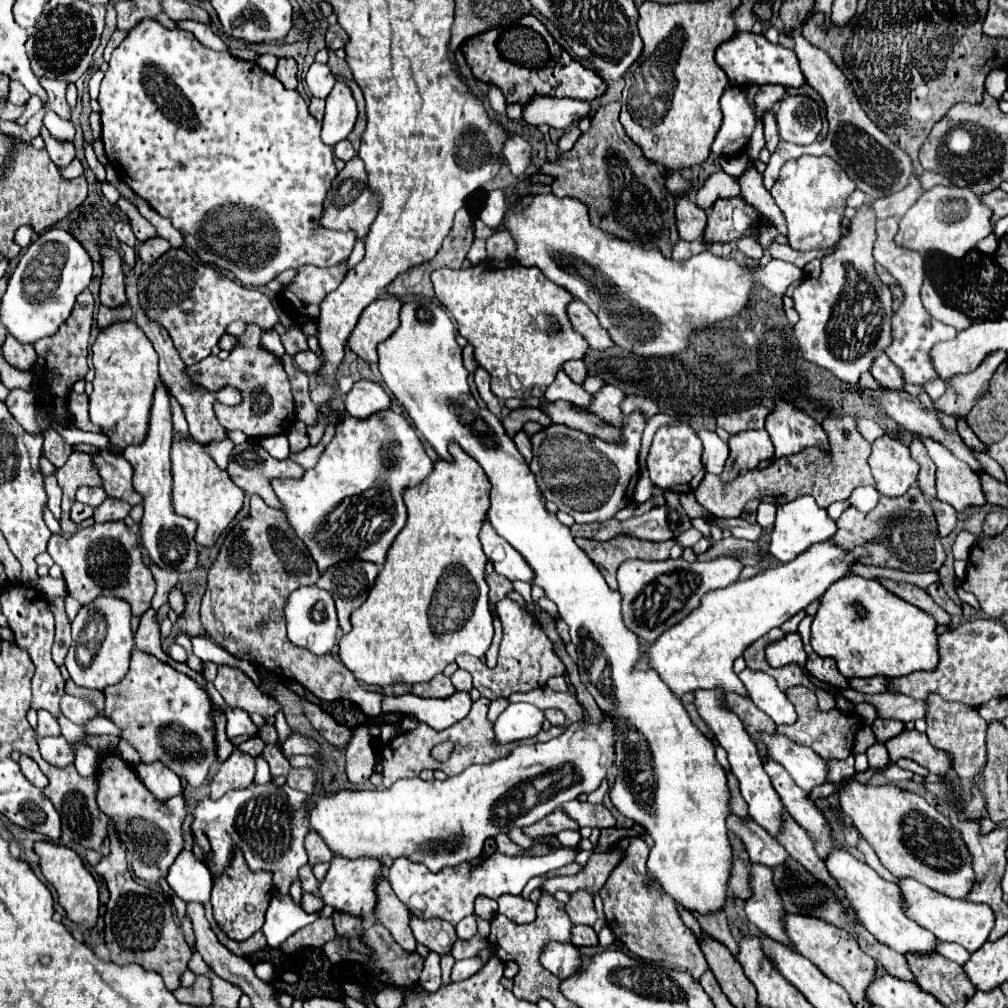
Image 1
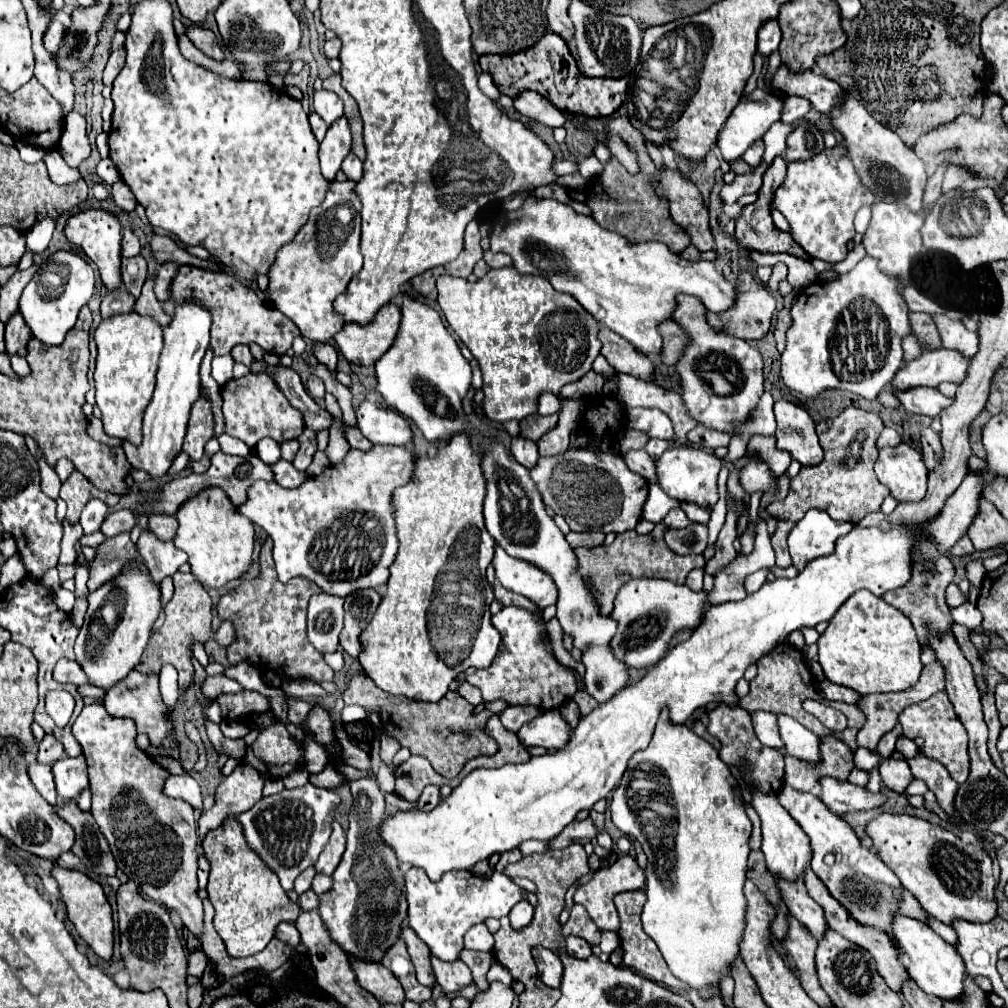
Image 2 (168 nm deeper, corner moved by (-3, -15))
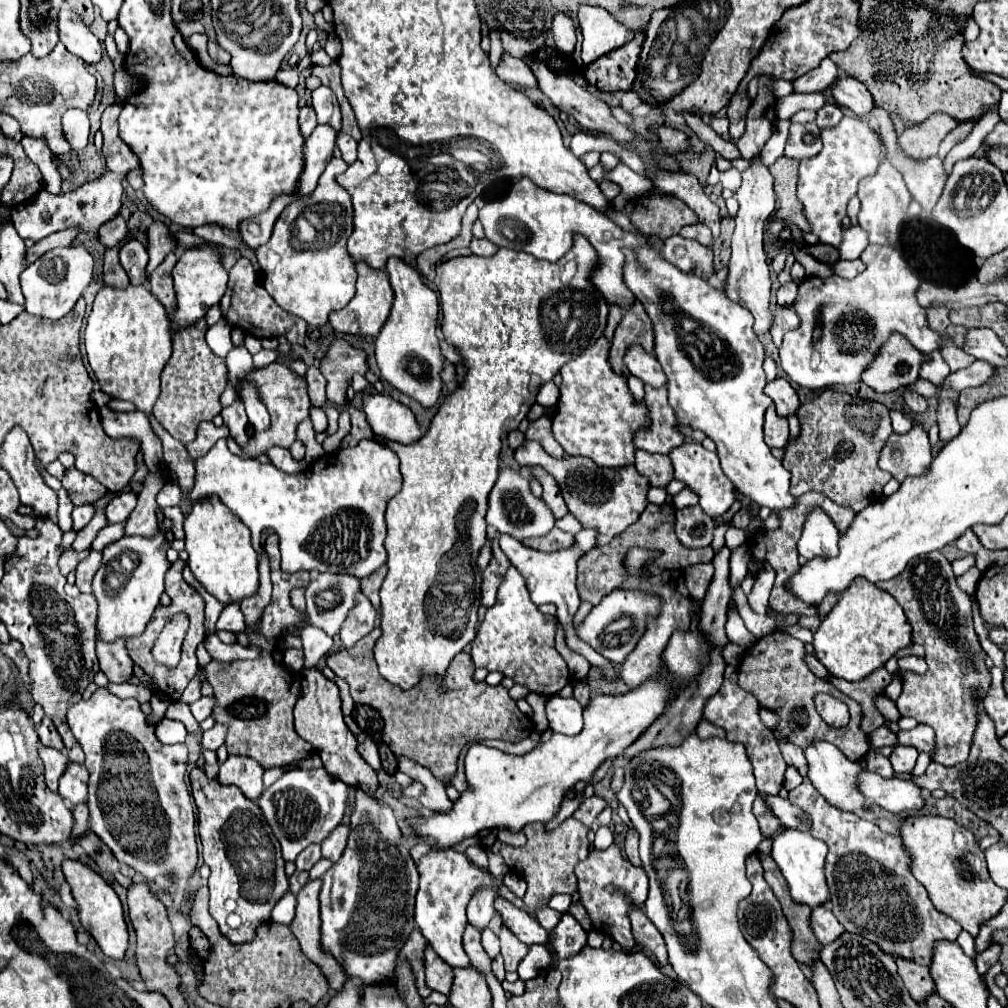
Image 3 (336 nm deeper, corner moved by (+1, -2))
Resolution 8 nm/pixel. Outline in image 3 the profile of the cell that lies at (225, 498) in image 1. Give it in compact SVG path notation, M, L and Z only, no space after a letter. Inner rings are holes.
M206 497L204 503L192 507L184 519L186 551L192 575L222 605L240 603L258 591L258 555L252 547L250 529L224 507L218 499Z

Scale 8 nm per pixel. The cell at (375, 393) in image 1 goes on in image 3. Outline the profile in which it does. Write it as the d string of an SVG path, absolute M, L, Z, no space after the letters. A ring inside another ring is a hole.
M390 395L364 397L364 413L376 435L410 445L422 437L420 425L410 407L398 403Z

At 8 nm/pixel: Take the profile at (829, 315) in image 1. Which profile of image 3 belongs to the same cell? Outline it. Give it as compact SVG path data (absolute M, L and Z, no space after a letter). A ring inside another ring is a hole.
M868 245L862 253L862 261L866 263L866 271L854 279L842 279L838 275L828 279L806 277L798 287L796 313L800 315L802 325L784 335L780 347L782 369L794 383L808 389L854 383L860 381L858 375L862 375L862 367L870 363L870 355L878 351L878 339L888 339L890 333L898 331L926 357L926 363L920 367L920 379L926 379L936 387L942 385L942 379L950 375L950 369L940 355L940 333L930 329L926 311L916 301L920 277L912 271L901 249L896 246ZM818 307L826 307L826 311L822 311L826 331L822 333L822 343L810 343Z

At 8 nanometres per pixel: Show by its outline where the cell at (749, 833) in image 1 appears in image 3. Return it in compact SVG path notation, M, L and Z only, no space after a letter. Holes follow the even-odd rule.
M818 907L818 911L812 911L812 929L814 929L814 935L818 937L818 941L822 945L828 945L828 943L834 943L834 939L838 939L842 935L842 931L846 931L838 919L834 917L834 913L826 907Z

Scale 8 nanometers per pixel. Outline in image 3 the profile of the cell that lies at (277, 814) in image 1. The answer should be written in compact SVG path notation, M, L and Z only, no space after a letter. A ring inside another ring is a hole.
M290 769L260 795L258 805L282 845L284 859L294 861L302 849L310 843L322 843L330 831L340 825L346 811L346 799L348 785L336 775L324 769Z

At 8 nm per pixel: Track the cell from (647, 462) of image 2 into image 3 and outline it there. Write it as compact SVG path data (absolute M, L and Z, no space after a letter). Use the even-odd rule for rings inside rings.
M638 449L634 465L640 475L650 479L652 487L666 487L674 479L672 461L668 455L654 455Z

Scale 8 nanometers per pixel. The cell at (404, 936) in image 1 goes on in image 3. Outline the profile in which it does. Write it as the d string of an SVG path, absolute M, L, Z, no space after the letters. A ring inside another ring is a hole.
M426 947L426 985L438 993L450 995L452 981L454 981L452 967L438 959L432 947Z

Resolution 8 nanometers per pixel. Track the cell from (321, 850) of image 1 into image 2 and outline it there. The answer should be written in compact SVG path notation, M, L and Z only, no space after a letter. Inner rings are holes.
M334 820L332 824L334 824L332 826L332 836L330 836L326 848L322 850L318 862L314 864L316 872L326 874L326 876L332 876L334 868L338 866L338 862L340 862L340 858L344 854L344 844L346 844L346 834L344 834L342 826L338 824L338 820Z

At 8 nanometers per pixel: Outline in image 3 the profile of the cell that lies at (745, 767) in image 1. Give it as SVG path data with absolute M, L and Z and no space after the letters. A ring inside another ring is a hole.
M784 829L782 833L778 833L774 837L772 857L778 863L782 875L786 879L786 883L788 883L788 889L790 889L790 895L792 895L794 903L808 905L810 909L816 909L816 907L820 907L820 905L824 905L828 901L830 891L828 891L826 877L824 877L826 853L828 853L826 843L820 843L810 833L804 833L804 831Z

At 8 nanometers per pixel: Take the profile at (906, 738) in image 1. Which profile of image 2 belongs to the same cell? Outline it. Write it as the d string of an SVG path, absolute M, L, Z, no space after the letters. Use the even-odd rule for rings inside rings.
M900 738L898 742L896 742L896 750L906 758L906 760L910 760L910 758L914 758L914 756L918 756L920 754L920 748L914 744L914 740L910 740L910 738Z

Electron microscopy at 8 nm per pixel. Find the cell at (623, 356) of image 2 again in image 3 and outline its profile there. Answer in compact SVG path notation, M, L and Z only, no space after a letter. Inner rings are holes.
M630 347L626 353L626 365L628 371L636 377L640 377L646 385L662 387L666 385L666 373L662 371L660 363L654 359L654 355L648 355L642 351L642 347Z

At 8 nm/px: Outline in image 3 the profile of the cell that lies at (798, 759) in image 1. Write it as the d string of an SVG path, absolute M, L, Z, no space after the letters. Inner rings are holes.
M864 771L860 775L860 791L866 795L872 803L878 803L890 813L902 813L902 811L918 811L924 807L926 797L922 793L922 787L918 787L912 781L902 779L884 779L876 773Z

